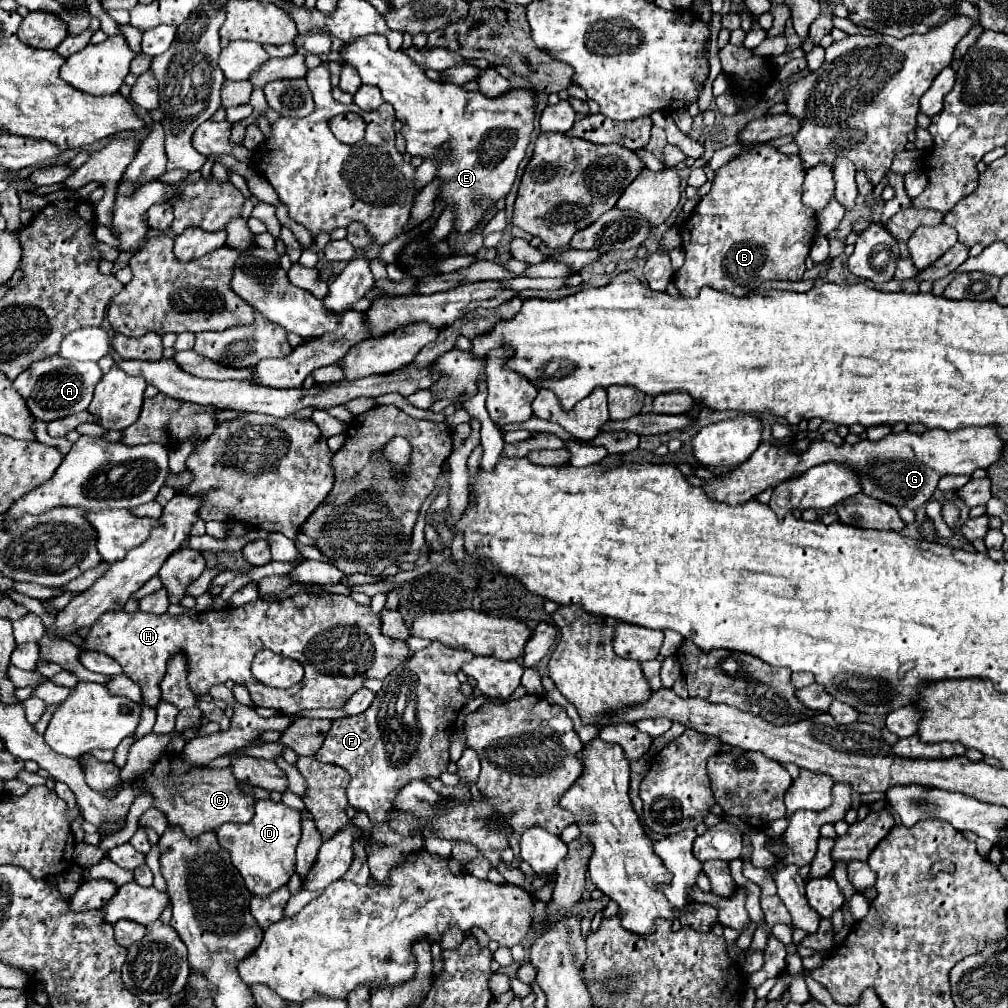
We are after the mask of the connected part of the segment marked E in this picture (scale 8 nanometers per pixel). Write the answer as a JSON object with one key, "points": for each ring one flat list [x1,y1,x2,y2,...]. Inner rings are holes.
{"points":[[383,36,357,38,351,46,343,46,341,54,347,64,359,70,363,84,379,86,383,100,393,104,397,120,403,124,401,132,407,142,407,152,423,160,437,158,437,162,441,164,435,172,435,176,441,180,437,198,445,206,455,206,457,216,453,228,461,234,475,230,475,226,481,222,481,216,511,192,517,168,525,158,525,150,531,140,537,96,529,88,511,88,507,94,499,98,487,98,479,90,469,92,463,86,433,82,415,62,411,62,407,54,403,54,401,50,393,52]]}

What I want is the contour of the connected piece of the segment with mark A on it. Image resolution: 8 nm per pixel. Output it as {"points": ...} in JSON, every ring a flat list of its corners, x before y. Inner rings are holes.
{"points":[[55,354,45,360,33,362,29,368,25,368,15,378,13,386,15,386,15,390,19,390,19,394,23,394,27,398,27,406,37,420,51,422,51,420,59,420,69,414,87,410,93,400,95,384,99,382,101,376,103,376,103,372,97,366,97,362,71,362,71,360,65,360,59,354]]}

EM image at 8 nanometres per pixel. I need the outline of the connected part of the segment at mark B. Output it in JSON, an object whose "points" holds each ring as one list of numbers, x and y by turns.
{"points":[[755,144,755,146,747,146,745,152,741,152,739,156,735,156,731,162,727,162,723,168,719,168,715,172,715,180,713,180,713,186,711,186,711,192,697,204,697,208,691,212,691,216,679,226,679,234,683,238,683,250,685,250,685,264,675,272,675,286,679,288,679,292,683,296,689,296,689,298,695,298,703,286,709,286,713,290,719,290,719,292,727,292,727,294,733,294,733,296,747,296,751,294,753,290,757,290,765,280,801,280,803,274,805,274,805,258,809,256,809,250,813,246,813,240,815,240,815,230,817,230,817,218,815,218,815,212,811,208,807,208,803,202,801,202,801,184,803,184,803,178,805,178,805,168,803,168,803,162,799,156,787,156,787,154,781,154,777,148,773,148,771,144]]}

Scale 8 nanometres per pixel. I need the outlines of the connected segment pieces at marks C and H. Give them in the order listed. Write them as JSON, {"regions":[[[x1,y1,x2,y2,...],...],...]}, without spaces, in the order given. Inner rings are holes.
{"regions":[[[163,752,147,772,135,778,135,782,139,794,151,794,153,808,161,810,169,826,181,828,187,838,197,838,227,822,249,822,255,814,255,796,239,788,239,780,233,776,231,768,195,766,185,762,177,752]],[[297,592,291,594,283,600,253,600,237,608,223,608,223,610,209,610,193,616,169,616,169,614,149,614,149,612,125,612,125,610,113,610,103,614,89,632,89,640,81,646,81,652,95,650,103,652,111,658,115,658,121,666,123,672,141,686,143,690,143,702,147,706,157,706,161,700,161,680,165,676,165,666,167,660,183,650,187,654,189,662,189,686,191,690,199,694,207,694,207,690,213,684,223,684,227,680,245,684,249,688,251,700,255,706,263,708,273,708,279,710,281,714,297,714,305,712,311,708,343,708,345,702,359,690,363,688,363,682,369,678,383,680,391,670,395,670,399,664,407,662,413,652,407,648,403,640,387,638,381,632,381,618,371,612,369,606,357,604,351,596,341,596,341,594,327,594,327,592],[269,648,277,654,295,658,301,662,305,668,305,678,303,682,283,690,283,688,269,688,263,684,257,684,255,678,251,678,251,658,261,650]]]}

